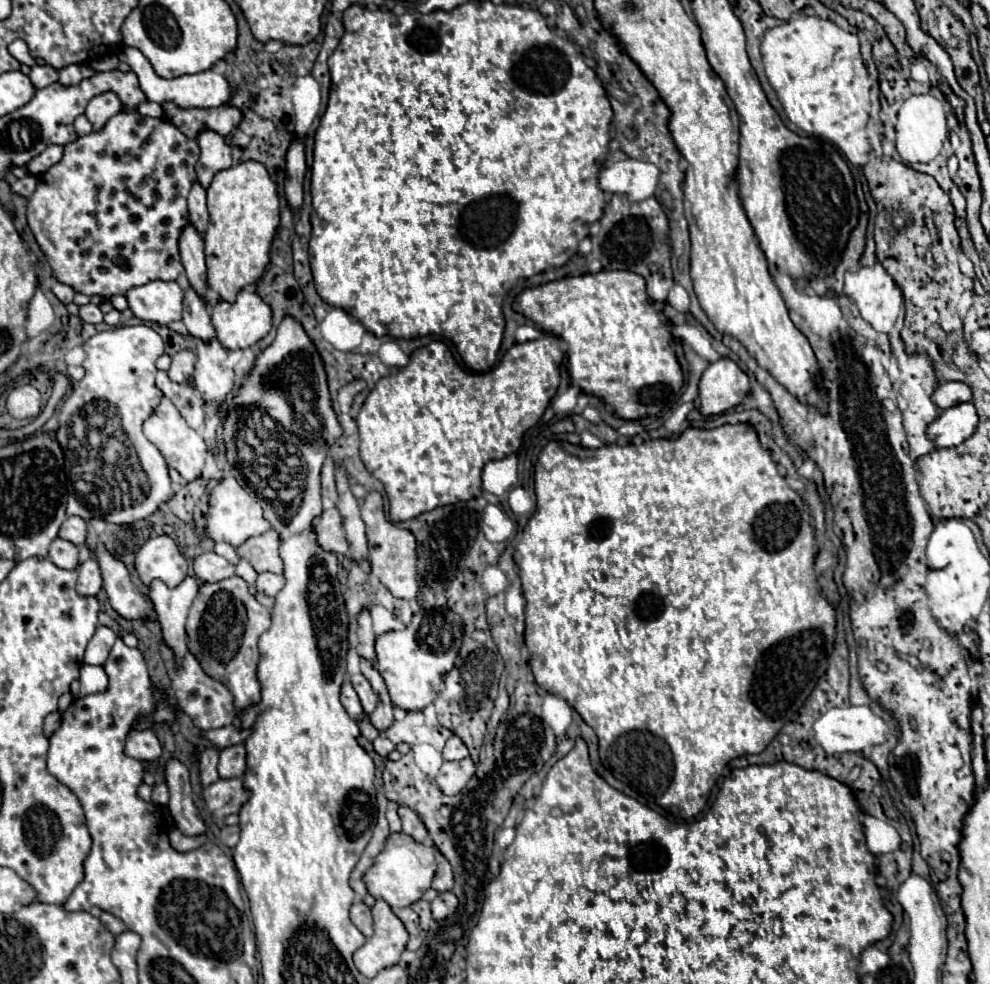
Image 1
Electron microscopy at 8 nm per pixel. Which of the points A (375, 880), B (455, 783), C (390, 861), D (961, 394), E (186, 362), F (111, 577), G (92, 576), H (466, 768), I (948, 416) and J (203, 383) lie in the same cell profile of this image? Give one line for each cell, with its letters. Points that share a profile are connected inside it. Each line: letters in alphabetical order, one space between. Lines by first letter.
A C
B H
D
E
F
G
I
J

